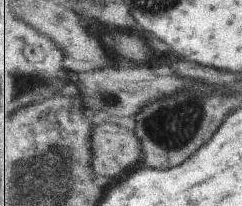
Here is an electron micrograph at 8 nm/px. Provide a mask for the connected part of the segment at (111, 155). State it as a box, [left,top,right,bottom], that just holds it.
[92,120,143,177]

